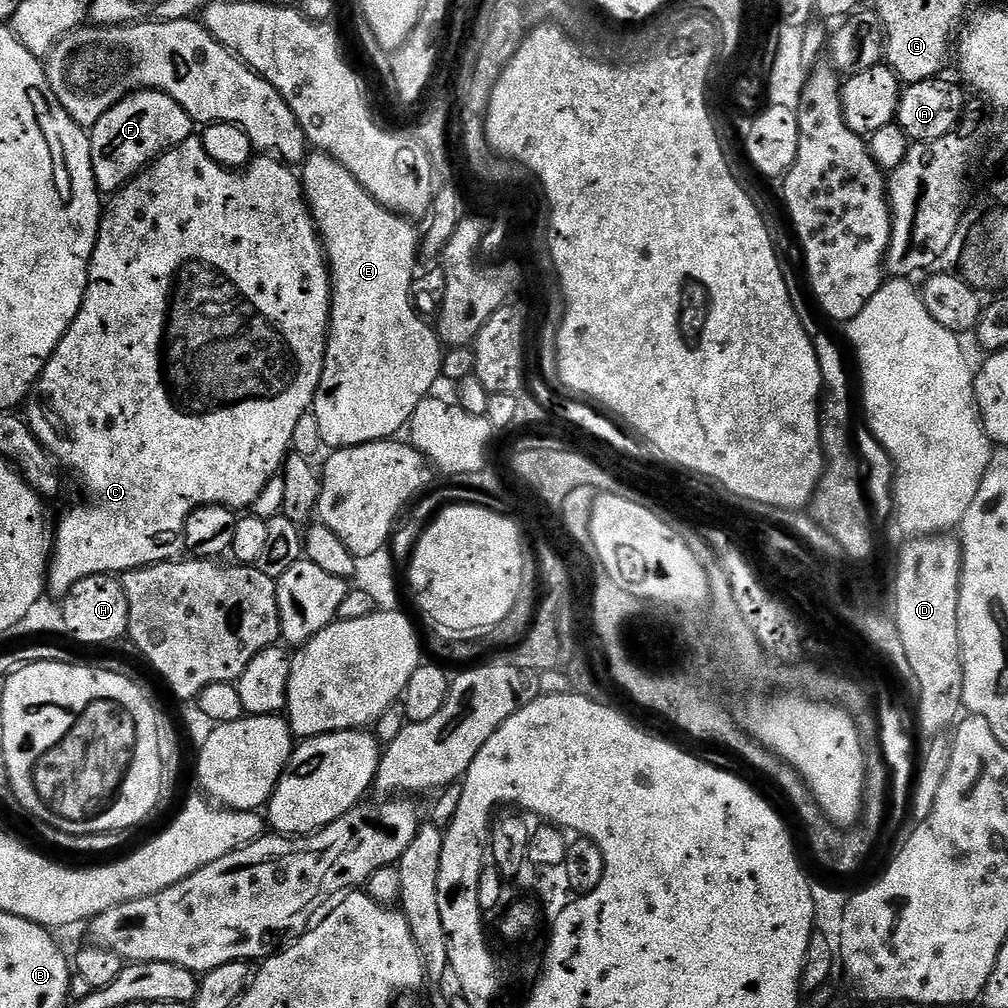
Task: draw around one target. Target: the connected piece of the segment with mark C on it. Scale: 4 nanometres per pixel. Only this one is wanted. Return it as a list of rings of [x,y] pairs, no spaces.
[[[191,138],[182,142],[176,148],[165,152],[164,155],[157,157],[151,166],[144,168],[143,171],[137,173],[125,186],[120,188],[109,199],[113,199],[109,204],[107,201],[100,217],[100,233],[92,251],[92,265],[88,268],[88,289],[84,295],[80,313],[76,315],[70,330],[65,334],[62,342],[54,350],[54,354],[46,362],[40,379],[32,387],[26,401],[26,409],[28,408],[26,421],[36,436],[37,442],[45,450],[51,452],[67,471],[69,468],[70,471],[77,472],[80,475],[81,482],[88,484],[88,501],[85,504],[74,505],[61,518],[60,524],[58,520],[54,528],[54,547],[48,566],[47,591],[51,595],[53,592],[56,598],[64,597],[72,589],[74,582],[82,582],[82,578],[103,576],[105,574],[123,574],[129,572],[132,568],[145,568],[151,564],[161,564],[167,560],[177,559],[182,552],[184,527],[195,508],[220,504],[224,508],[233,510],[251,509],[252,504],[258,498],[258,494],[262,494],[262,486],[266,486],[266,482],[270,482],[283,469],[284,462],[290,455],[294,426],[297,424],[298,418],[302,418],[302,414],[311,409],[312,402],[316,399],[316,391],[318,390],[318,382],[322,378],[322,366],[324,365],[324,355],[328,345],[328,322],[332,319],[332,273],[328,271],[328,257],[324,255],[324,245],[319,232],[316,230],[316,223],[312,220],[312,213],[308,210],[301,177],[297,173],[295,176],[292,172],[295,171],[289,165],[272,154],[257,155],[255,158],[249,159],[248,163],[239,170],[224,168],[218,162],[214,162],[214,158],[210,158],[210,154],[206,154],[200,139]]]

